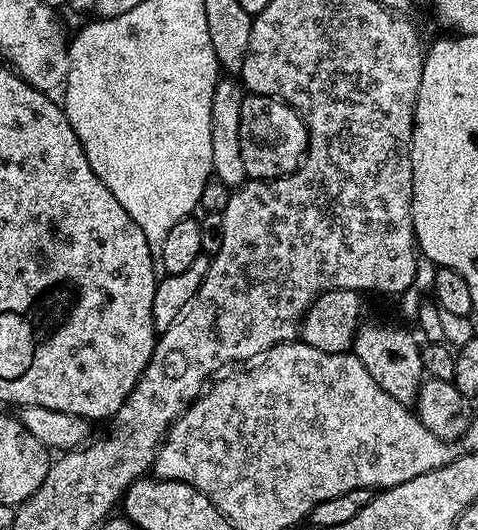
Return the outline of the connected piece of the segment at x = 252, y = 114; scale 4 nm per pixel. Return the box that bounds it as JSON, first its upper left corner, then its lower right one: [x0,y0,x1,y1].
[240,91,307,181]

